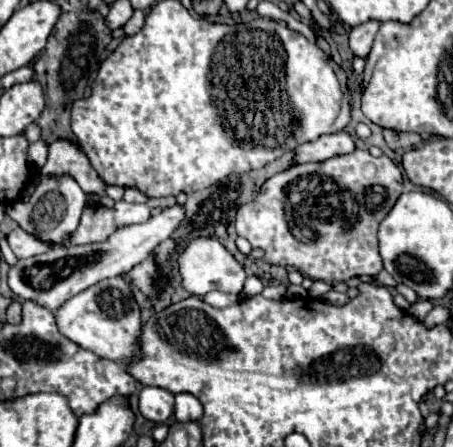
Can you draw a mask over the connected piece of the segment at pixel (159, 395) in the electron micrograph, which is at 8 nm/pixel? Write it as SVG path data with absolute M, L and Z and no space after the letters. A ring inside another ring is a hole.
M143 387L139 391L139 413L155 423L165 423L173 415L173 393L161 387Z

